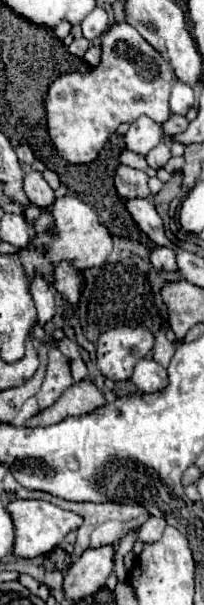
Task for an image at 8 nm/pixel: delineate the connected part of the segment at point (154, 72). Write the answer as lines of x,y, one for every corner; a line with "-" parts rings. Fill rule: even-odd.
115,23
101,35
101,61
86,73
73,72
51,83
45,97
47,127
57,153
69,163
93,161
121,123
147,115
163,125
171,117
169,93
177,83
173,67
127,23

